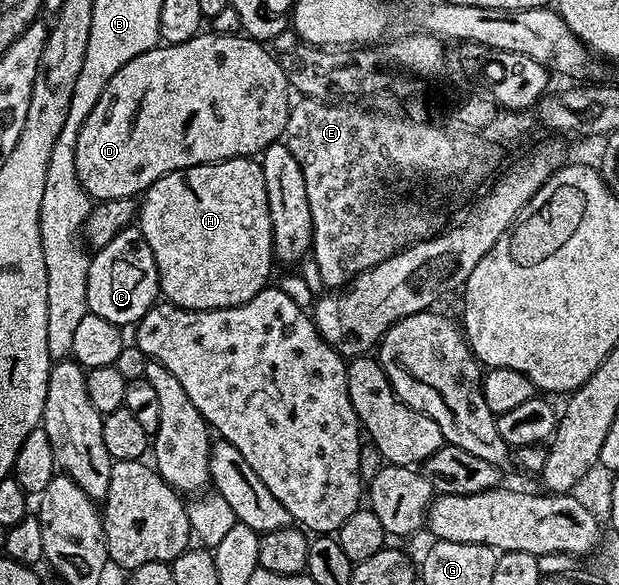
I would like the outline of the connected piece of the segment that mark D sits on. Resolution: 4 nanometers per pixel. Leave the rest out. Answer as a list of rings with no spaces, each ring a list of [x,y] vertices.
[[[199,34],[188,42],[179,44],[163,43],[159,47],[148,50],[144,54],[132,58],[132,62],[128,62],[120,70],[116,70],[112,82],[108,82],[108,86],[104,86],[104,94],[100,94],[96,106],[92,106],[92,114],[88,114],[88,118],[82,124],[80,138],[76,138],[74,147],[78,180],[82,183],[83,190],[95,201],[134,198],[145,193],[146,189],[152,187],[161,176],[167,176],[170,172],[181,168],[191,168],[197,164],[216,164],[219,160],[231,160],[237,156],[254,158],[262,153],[268,145],[279,143],[283,139],[292,107],[292,99],[290,100],[292,89],[279,57],[277,55],[274,57],[266,49],[269,47],[265,43],[252,40],[245,34],[237,36],[206,35]]]

